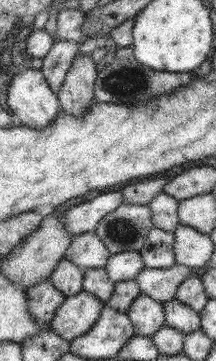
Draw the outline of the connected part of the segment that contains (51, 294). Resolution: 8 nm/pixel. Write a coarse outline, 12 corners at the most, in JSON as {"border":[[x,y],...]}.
{"border":[[48,279],[27,290],[29,312],[49,322],[65,298]]}

